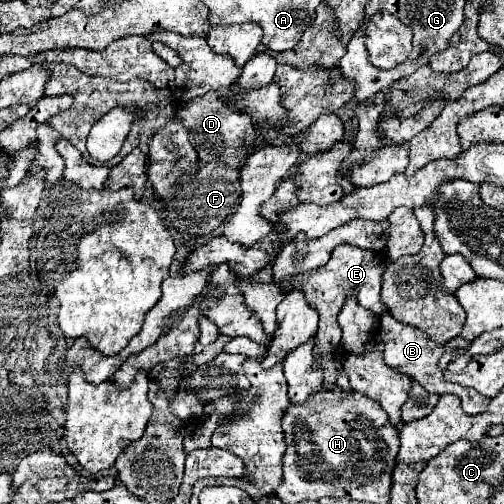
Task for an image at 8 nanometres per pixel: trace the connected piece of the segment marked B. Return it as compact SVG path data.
M384 313L382 317L379 317L379 338L384 345L384 361L388 367L400 371L400 373L406 373L410 375L412 379L416 379L420 385L424 385L426 391L430 393L436 393L436 395L446 395L446 393L452 393L456 397L460 397L462 401L462 409L470 415L476 415L476 413L482 413L482 409L486 409L488 401L486 397L482 397L478 391L474 389L468 389L468 387L462 387L462 385L456 385L452 381L446 381L444 379L444 373L440 371L438 367L438 359L440 355L444 353L444 345L440 343L434 343L424 331L416 329L416 327L410 327L410 325L402 325L400 321L396 321L390 313Z

